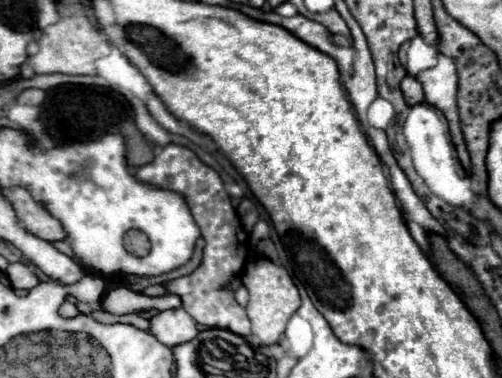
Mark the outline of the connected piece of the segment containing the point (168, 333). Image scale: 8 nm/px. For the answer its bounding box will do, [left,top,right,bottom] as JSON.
[150,308,198,348]

